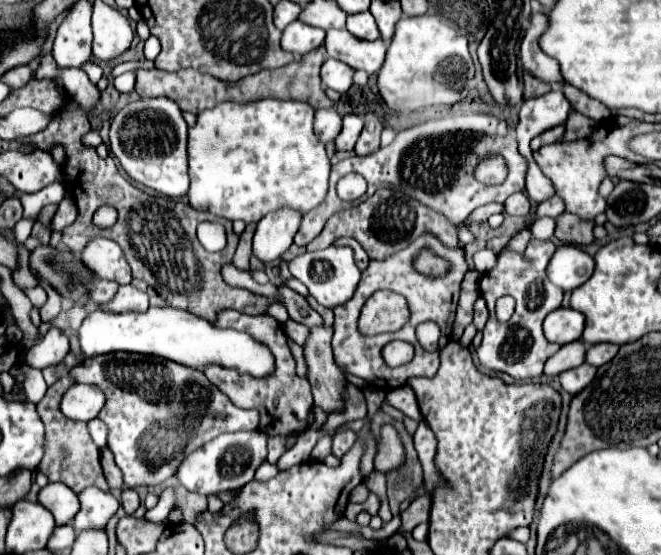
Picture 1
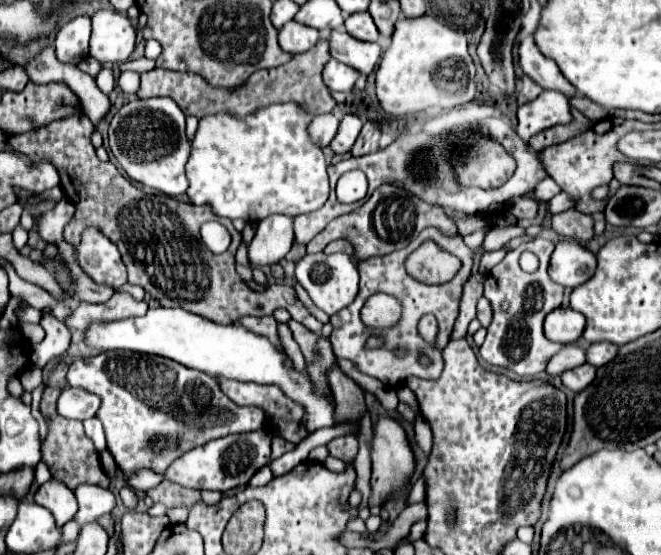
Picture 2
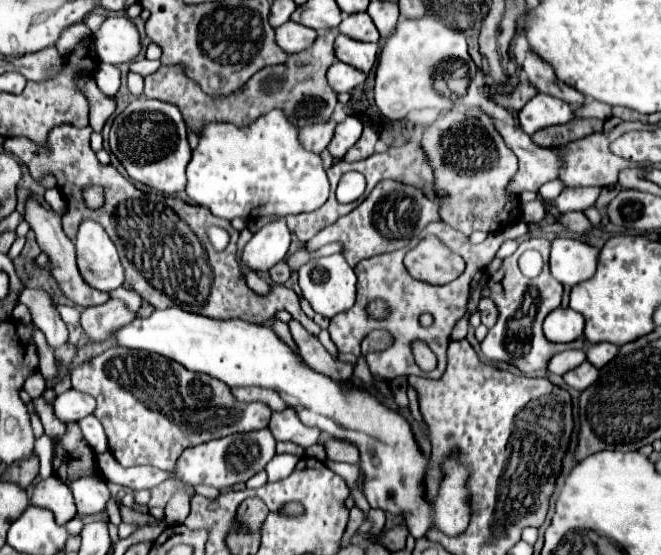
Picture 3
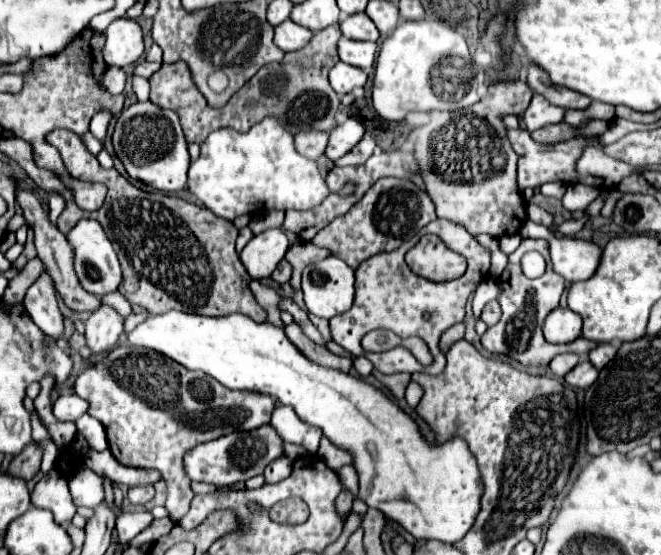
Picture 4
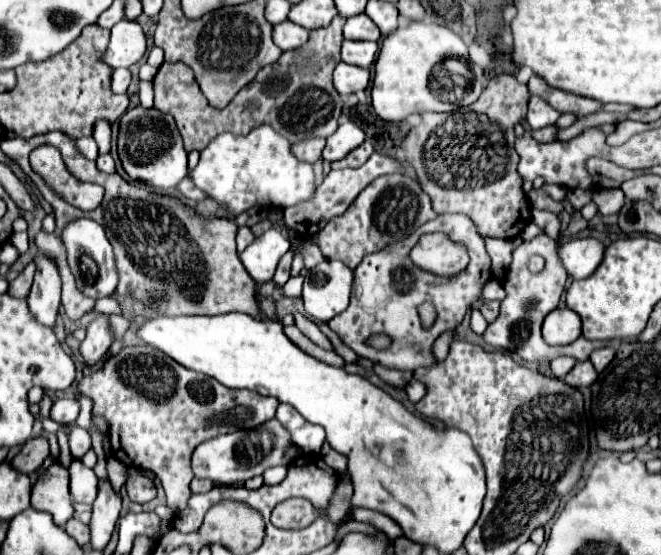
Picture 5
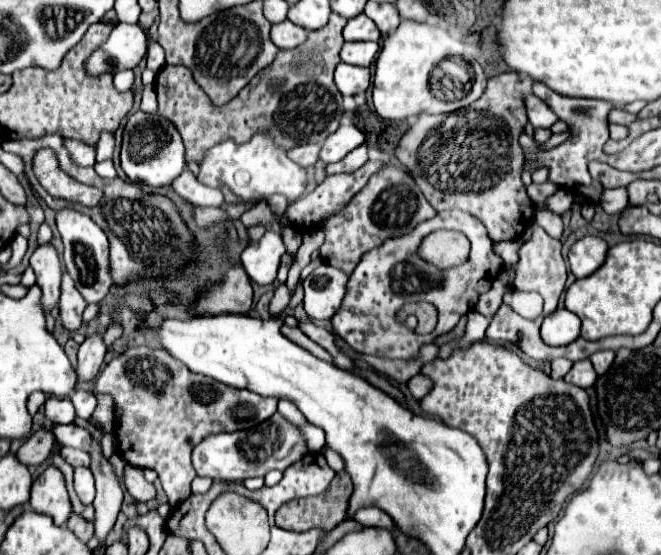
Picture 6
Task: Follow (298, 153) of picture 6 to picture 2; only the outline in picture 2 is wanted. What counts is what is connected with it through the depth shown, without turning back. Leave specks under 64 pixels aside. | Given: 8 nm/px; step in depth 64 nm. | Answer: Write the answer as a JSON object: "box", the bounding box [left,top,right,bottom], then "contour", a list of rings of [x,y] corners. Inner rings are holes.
{"box":[310,112,340,146],"contour":[[[330,112],[330,114],[318,114],[312,122],[310,122],[310,136],[314,140],[314,144],[318,146],[328,146],[332,142],[332,138],[336,136],[338,132],[338,126],[340,126],[340,120]]]}

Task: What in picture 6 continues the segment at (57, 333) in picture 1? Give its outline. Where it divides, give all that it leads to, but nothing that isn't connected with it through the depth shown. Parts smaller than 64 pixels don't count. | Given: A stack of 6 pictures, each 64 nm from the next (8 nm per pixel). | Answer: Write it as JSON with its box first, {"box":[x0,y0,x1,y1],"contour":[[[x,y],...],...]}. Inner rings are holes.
{"box":[30,244,62,312],"contour":[[[52,244],[38,246],[38,250],[30,258],[30,266],[36,274],[36,284],[42,290],[40,306],[44,312],[52,312],[52,308],[58,306],[60,300],[60,278],[62,278],[62,266],[56,248]]]}

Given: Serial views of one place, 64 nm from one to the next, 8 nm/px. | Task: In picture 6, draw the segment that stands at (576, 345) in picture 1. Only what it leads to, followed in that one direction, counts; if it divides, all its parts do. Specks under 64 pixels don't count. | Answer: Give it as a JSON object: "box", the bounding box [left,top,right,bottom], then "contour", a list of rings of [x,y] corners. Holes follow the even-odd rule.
{"box":[552,358,572,378],"contour":[[[556,358],[552,360],[552,378],[562,378],[568,374],[568,370],[572,368],[572,362],[568,358]]]}

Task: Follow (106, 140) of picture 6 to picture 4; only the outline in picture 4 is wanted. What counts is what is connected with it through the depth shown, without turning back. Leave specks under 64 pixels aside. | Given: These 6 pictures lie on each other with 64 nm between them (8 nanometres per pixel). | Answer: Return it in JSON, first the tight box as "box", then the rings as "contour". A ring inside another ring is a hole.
{"box":[90,112,110,142],"contour":[[[96,112],[96,116],[92,116],[92,122],[90,122],[90,132],[104,142],[104,136],[106,136],[106,128],[108,128],[108,122],[110,122],[110,112]]]}

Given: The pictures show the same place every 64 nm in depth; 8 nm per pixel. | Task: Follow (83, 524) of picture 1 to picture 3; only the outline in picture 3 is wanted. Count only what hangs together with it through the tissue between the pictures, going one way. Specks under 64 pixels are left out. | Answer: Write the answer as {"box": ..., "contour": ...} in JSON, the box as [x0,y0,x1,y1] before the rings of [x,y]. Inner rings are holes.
{"box":[70,478,110,518],"contour":[[[84,478],[84,480],[76,480],[70,488],[78,506],[78,518],[106,510],[110,500],[110,490],[104,480]]]}

